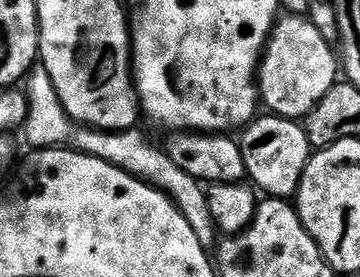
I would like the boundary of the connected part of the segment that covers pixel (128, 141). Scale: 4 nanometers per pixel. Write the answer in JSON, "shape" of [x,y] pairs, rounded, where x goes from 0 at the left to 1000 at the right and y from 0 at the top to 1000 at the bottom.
{"shape":[[[117,235],[92,238],[75,274],[72,339],[78,347],[78,419],[67,426],[61,484],[78,498],[81,534],[119,538],[128,531],[186,534],[236,545],[242,560],[272,567],[319,603],[336,603],[350,625],[383,639],[397,661],[417,661],[444,690],[472,708],[489,729],[489,751],[528,798],[539,841],[550,841],[550,870],[569,899],[603,888],[606,838],[600,805],[583,783],[583,726],[569,679],[553,646],[528,639],[517,610],[494,610],[483,581],[467,563],[464,542],[431,531],[389,466],[364,473],[269,473],[219,455],[189,419],[183,394],[172,394],[172,365],[161,365],[161,336],[150,292],[139,292],[139,264]]]}

